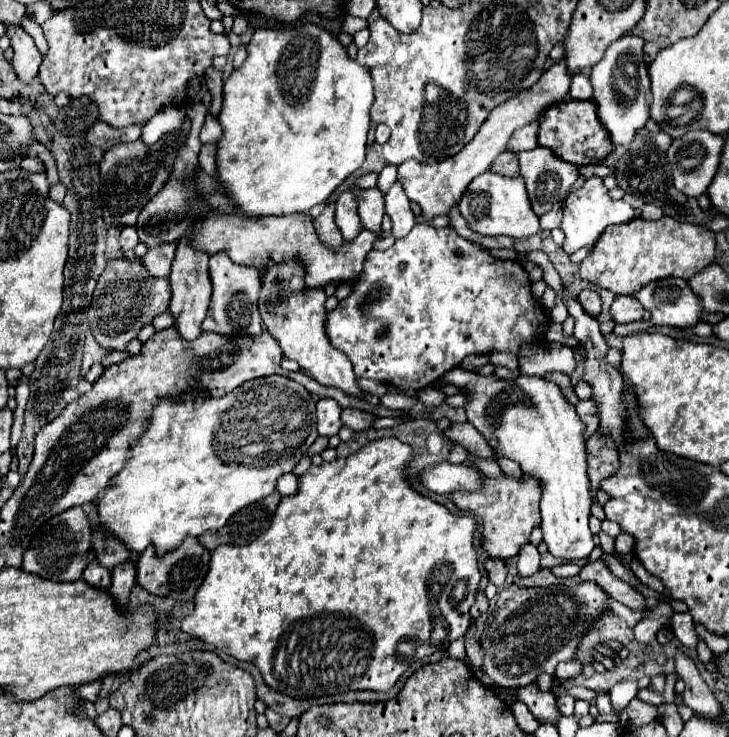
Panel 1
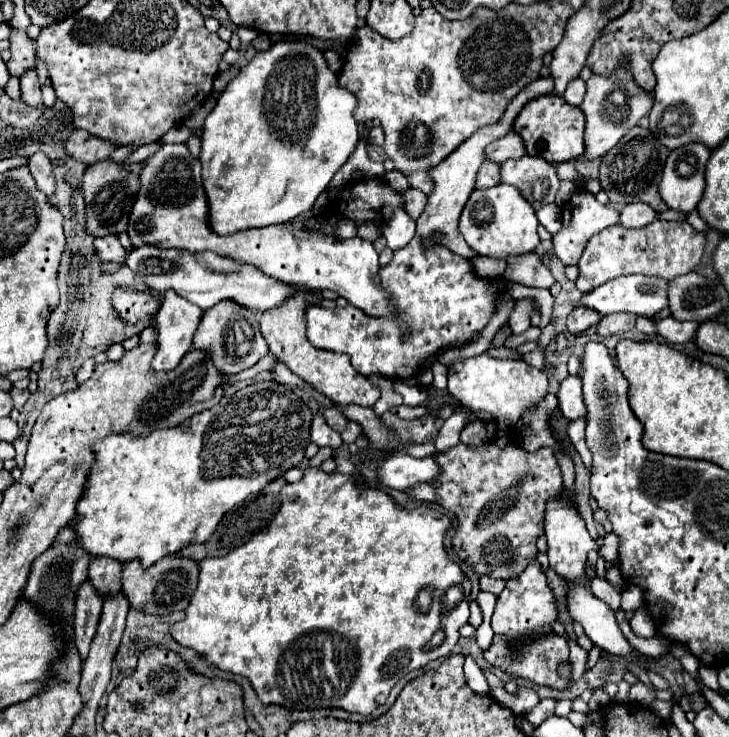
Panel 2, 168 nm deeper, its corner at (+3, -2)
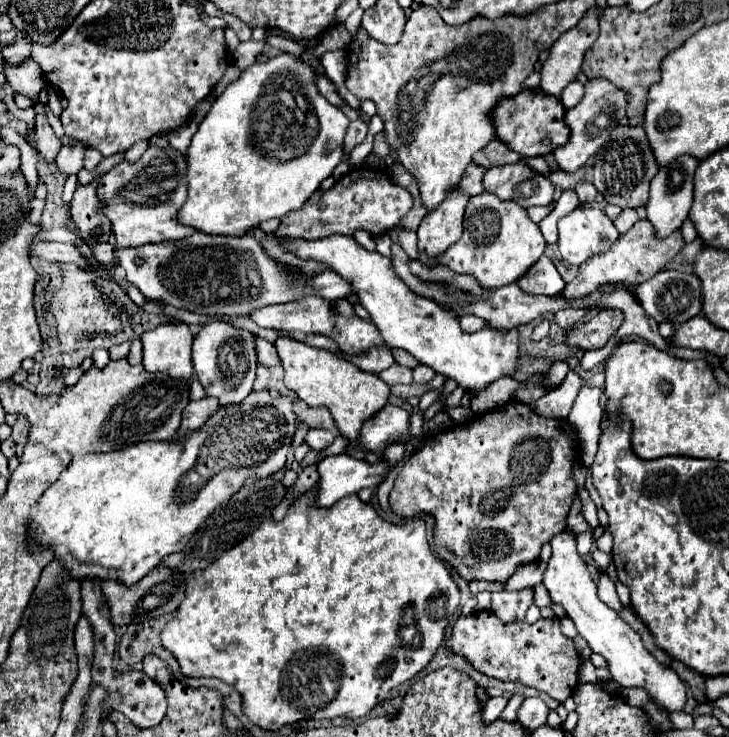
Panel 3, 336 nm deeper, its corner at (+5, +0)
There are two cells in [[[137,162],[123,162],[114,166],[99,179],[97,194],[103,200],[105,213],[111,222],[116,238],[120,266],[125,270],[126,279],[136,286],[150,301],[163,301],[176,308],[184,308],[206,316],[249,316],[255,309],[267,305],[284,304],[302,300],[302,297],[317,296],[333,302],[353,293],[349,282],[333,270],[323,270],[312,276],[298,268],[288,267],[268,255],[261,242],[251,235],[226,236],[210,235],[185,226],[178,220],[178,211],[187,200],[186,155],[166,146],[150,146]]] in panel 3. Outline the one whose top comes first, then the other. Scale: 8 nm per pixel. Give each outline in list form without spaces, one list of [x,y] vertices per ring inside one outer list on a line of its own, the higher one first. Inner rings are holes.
[[[150,146],[141,156],[137,162],[124,159],[99,179],[97,194],[103,200],[116,236],[114,248],[174,242],[197,231],[178,220],[178,211],[185,204],[188,193],[186,155],[168,146]]]
[[[196,231],[194,235],[174,242],[145,244],[145,246],[116,248],[120,266],[125,270],[126,279],[136,286],[150,301],[163,301],[176,308],[184,308],[206,316],[249,316],[255,309],[267,305],[284,304],[302,300],[302,297],[317,296],[333,302],[353,293],[349,282],[333,270],[323,270],[312,276],[298,268],[288,267],[268,255],[261,242],[251,235],[226,236],[210,235]]]

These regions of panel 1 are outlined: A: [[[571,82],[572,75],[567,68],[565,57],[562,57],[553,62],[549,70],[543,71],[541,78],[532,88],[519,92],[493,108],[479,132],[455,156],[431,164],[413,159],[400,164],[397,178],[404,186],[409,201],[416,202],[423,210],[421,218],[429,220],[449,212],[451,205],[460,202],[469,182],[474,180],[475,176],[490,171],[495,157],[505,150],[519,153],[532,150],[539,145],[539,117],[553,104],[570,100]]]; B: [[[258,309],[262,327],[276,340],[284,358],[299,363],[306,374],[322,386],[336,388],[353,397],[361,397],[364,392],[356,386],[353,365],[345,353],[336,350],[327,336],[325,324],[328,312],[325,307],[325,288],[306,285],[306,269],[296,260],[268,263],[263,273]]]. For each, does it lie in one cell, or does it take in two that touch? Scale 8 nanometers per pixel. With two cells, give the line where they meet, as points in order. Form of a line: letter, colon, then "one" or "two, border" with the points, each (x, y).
A: two, border (538, 121), (531, 121), (519, 127), (508, 139), (507, 149)
B: one

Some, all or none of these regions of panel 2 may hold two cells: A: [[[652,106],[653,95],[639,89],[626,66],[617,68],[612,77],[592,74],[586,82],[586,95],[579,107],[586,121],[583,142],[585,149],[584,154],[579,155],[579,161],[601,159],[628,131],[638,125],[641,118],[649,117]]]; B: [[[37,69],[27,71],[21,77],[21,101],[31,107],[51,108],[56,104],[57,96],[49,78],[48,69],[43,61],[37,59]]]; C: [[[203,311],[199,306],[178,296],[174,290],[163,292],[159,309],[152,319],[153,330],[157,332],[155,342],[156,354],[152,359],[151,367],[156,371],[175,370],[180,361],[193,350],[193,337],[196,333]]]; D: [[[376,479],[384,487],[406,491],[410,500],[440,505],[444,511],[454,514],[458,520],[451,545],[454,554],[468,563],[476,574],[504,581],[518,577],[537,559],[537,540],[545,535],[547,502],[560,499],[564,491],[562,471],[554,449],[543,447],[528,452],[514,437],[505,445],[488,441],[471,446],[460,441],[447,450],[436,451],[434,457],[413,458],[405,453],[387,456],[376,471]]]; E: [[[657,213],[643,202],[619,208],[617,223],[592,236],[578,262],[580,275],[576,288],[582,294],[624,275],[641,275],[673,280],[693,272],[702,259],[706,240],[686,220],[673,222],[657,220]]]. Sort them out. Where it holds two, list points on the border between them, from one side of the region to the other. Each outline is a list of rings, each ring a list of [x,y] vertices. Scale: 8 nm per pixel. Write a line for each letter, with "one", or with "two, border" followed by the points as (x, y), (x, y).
A: one
B: two, border (35, 69), (40, 88), (43, 106)
C: one
D: two, border (434, 457), (439, 467), (435, 476), (428, 482), (415, 483), (406, 491)
E: two, border (655, 219), (639, 228), (625, 228), (616, 223)

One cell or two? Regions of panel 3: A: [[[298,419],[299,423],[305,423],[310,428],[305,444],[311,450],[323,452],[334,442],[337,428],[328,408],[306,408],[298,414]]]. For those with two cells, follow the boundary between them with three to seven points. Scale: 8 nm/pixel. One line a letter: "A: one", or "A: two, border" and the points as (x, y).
A: two, border (310, 429), (312, 427), (322, 427), (335, 432)

